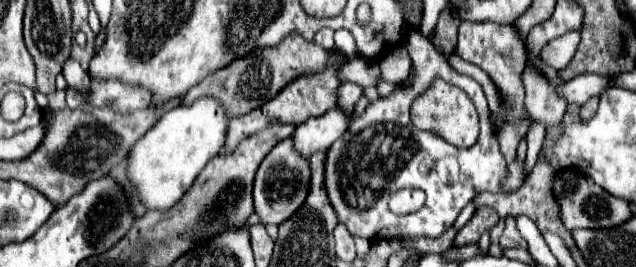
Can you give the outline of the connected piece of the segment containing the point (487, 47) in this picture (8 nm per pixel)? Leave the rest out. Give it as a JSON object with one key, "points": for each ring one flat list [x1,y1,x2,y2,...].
{"points":[[462,22,460,30,458,30,458,46,456,46,454,54,470,64,480,66,496,82,498,90,502,92,502,98,510,104,510,112,506,118,508,122,526,114,524,88,522,88,520,74,526,66,528,56,526,56,526,48,520,40,520,34,514,26,494,24,494,22]]}

